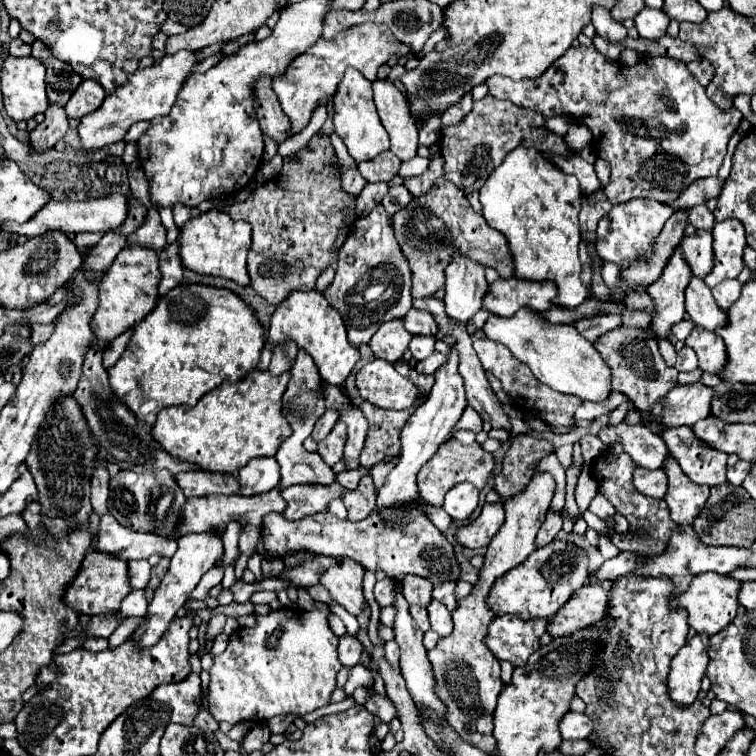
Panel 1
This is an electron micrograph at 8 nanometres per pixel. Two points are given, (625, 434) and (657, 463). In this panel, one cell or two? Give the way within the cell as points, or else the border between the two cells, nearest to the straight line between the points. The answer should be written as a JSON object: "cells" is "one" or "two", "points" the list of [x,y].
{"cells":"one","points":[[638,453]]}

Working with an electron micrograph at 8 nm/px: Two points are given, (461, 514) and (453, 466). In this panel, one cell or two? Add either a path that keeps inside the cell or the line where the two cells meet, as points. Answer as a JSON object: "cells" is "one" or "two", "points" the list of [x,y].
{"cells":"two","points":[[443,506],[445,495],[449,492],[449,489],[452,489],[459,483],[467,482],[468,484],[473,484],[480,490]]}

